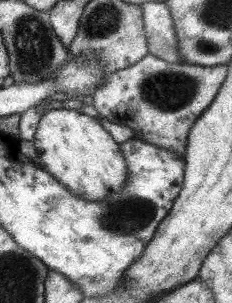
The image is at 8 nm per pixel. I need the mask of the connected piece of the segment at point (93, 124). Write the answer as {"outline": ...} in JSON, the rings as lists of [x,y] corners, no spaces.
{"outline":[[[50,109],[38,120],[31,143],[40,166],[65,189],[83,199],[100,201],[108,193],[118,192],[127,179],[127,168],[119,144],[94,118],[76,109]]]}

